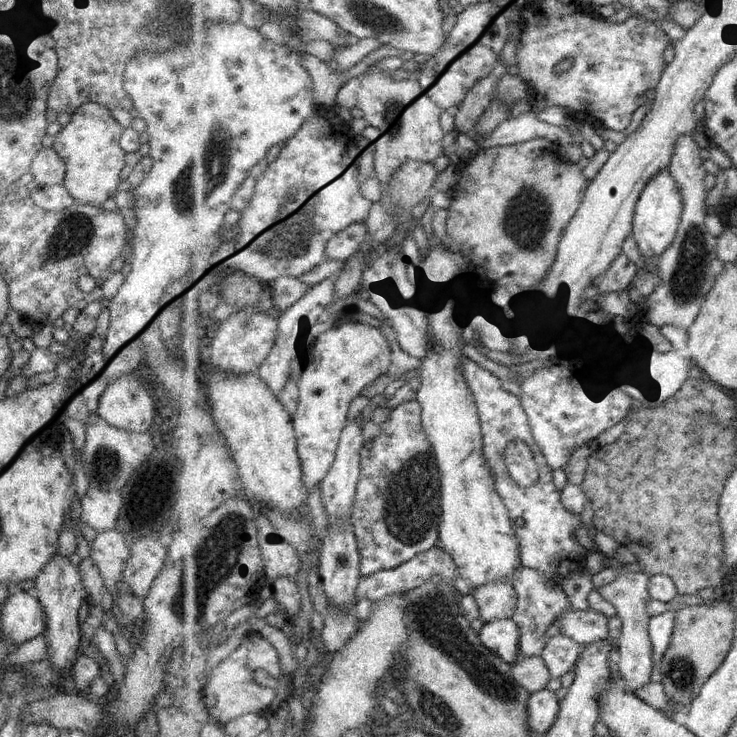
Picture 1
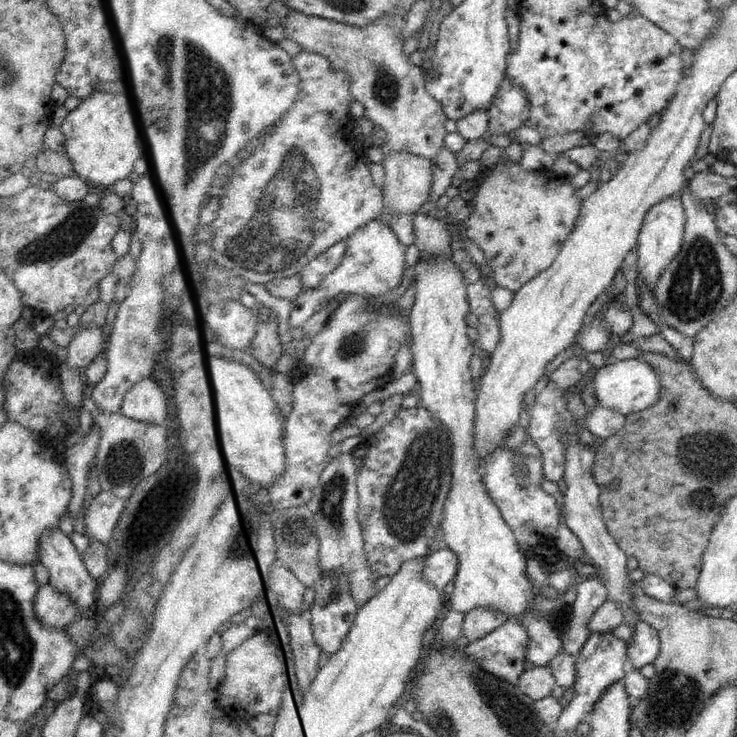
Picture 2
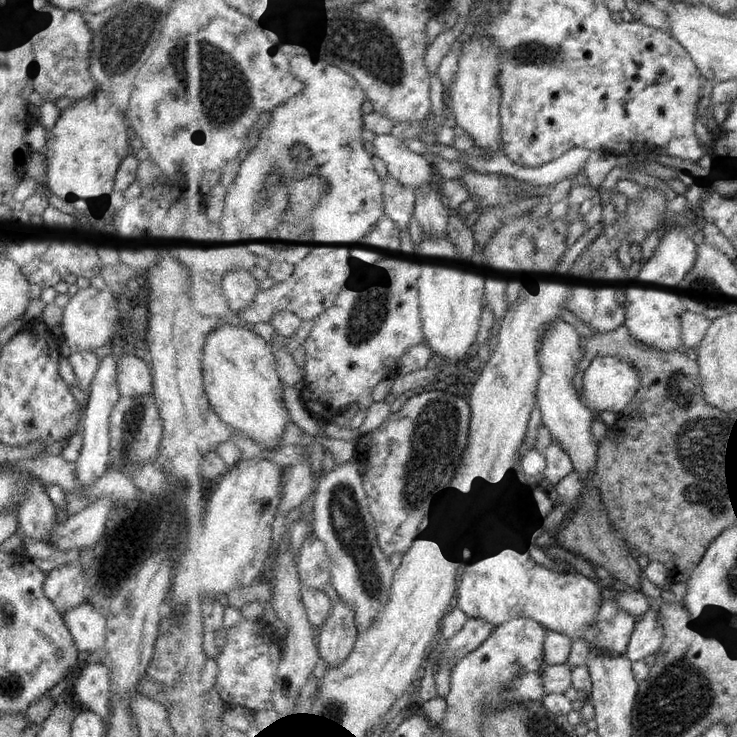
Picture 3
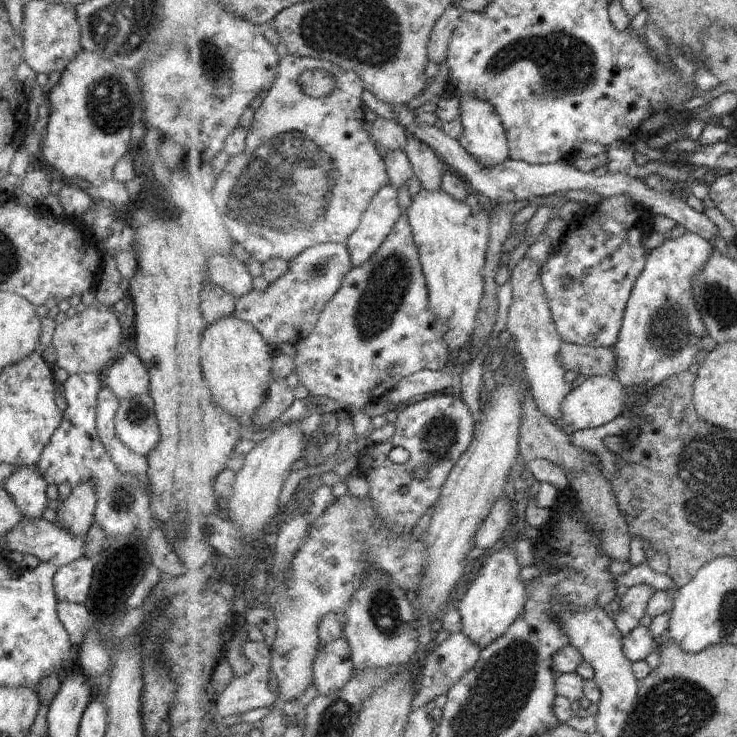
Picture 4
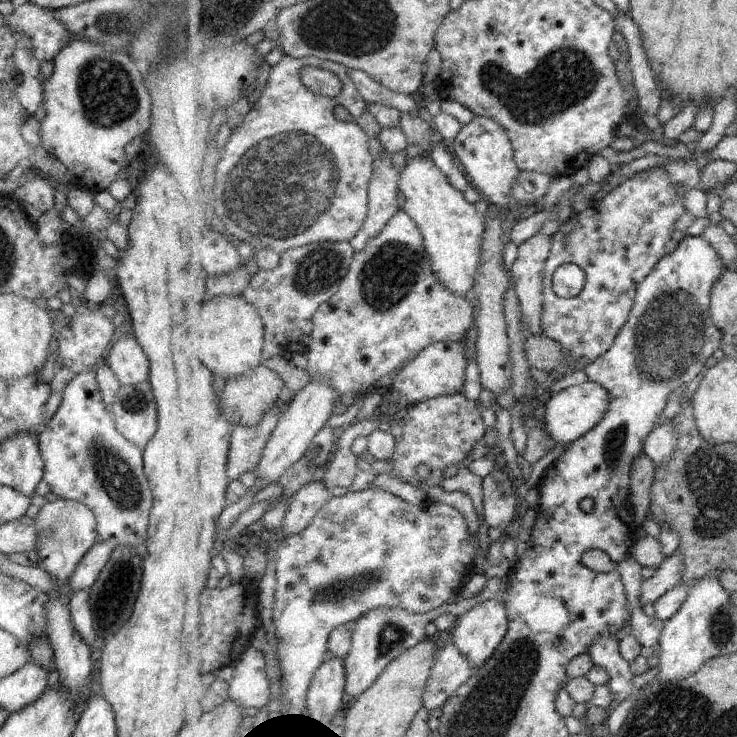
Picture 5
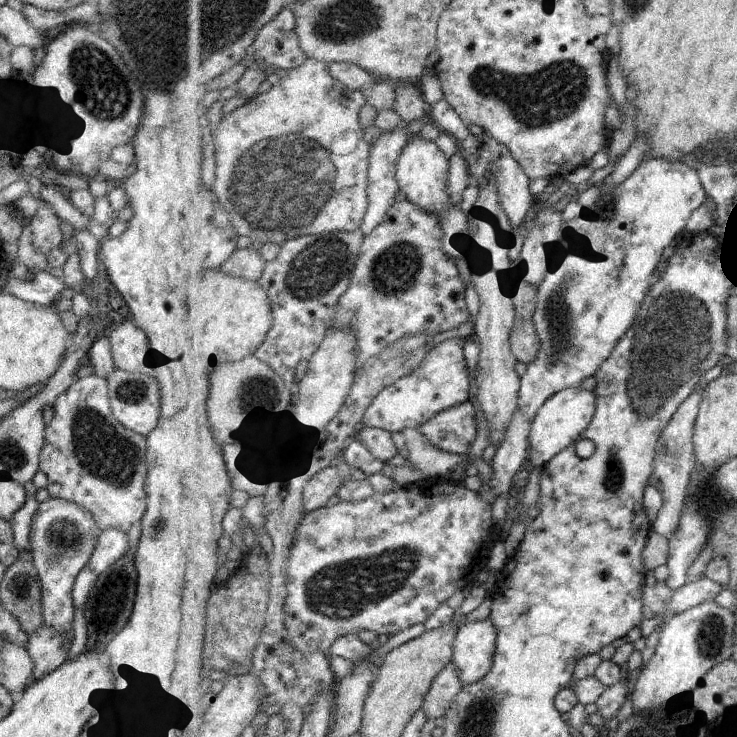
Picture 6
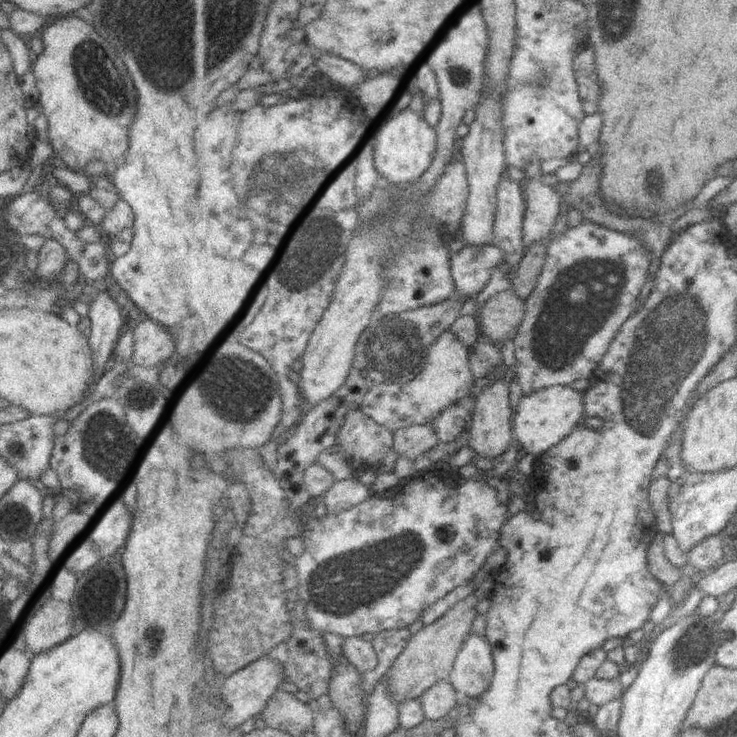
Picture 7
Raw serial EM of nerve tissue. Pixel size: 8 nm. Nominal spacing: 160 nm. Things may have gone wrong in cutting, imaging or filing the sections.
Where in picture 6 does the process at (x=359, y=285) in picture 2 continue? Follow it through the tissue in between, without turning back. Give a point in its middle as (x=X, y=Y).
(x=384, y=186)

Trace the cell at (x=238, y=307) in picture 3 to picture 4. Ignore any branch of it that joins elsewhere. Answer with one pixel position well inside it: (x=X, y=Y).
(x=228, y=271)

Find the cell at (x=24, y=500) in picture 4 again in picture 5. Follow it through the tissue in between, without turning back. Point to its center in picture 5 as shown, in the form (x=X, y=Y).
(x=16, y=463)

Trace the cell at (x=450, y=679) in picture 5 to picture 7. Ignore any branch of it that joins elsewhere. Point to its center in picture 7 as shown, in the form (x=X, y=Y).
(x=441, y=699)

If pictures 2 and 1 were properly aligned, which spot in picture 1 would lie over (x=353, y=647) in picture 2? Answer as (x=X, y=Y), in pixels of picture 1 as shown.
(x=356, y=642)

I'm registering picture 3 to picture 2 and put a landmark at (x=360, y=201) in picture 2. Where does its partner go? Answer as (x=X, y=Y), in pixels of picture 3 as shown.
(x=366, y=211)

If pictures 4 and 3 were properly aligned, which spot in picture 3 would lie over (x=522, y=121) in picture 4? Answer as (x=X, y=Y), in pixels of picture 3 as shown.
(x=521, y=131)

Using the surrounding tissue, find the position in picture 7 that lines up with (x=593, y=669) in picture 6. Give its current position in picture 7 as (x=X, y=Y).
(x=591, y=667)

